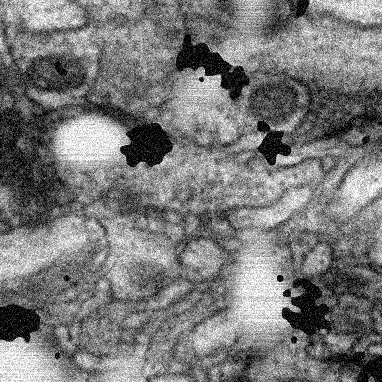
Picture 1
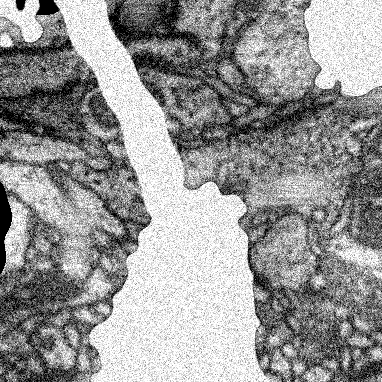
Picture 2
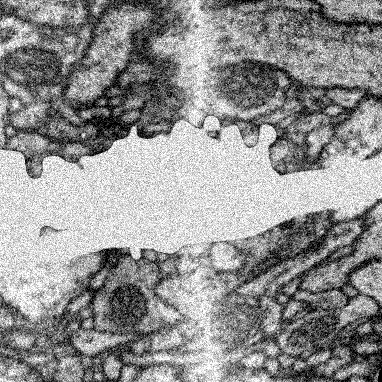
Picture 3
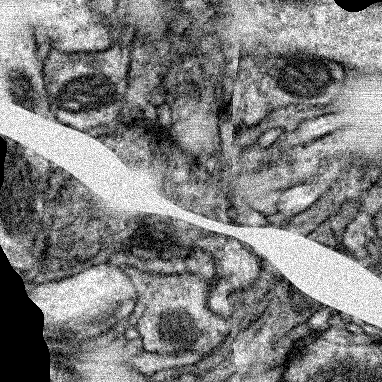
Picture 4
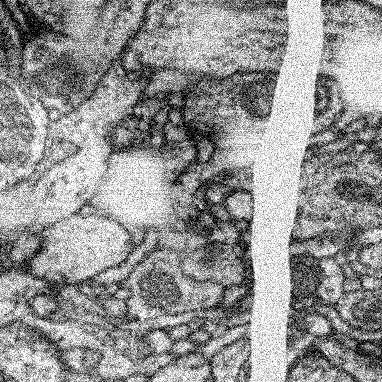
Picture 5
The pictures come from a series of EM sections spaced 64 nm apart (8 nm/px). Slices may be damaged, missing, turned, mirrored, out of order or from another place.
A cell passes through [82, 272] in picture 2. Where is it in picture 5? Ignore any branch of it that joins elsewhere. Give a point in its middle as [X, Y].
[330, 291]

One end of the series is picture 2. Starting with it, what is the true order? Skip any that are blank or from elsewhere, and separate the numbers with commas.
2, 1, 4, 3, 5

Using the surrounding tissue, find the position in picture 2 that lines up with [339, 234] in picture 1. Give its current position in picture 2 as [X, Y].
[52, 237]

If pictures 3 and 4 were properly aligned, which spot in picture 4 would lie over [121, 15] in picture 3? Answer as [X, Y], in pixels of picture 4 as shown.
[154, 17]

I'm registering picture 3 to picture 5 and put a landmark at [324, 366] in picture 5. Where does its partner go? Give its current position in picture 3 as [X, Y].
[241, 378]

